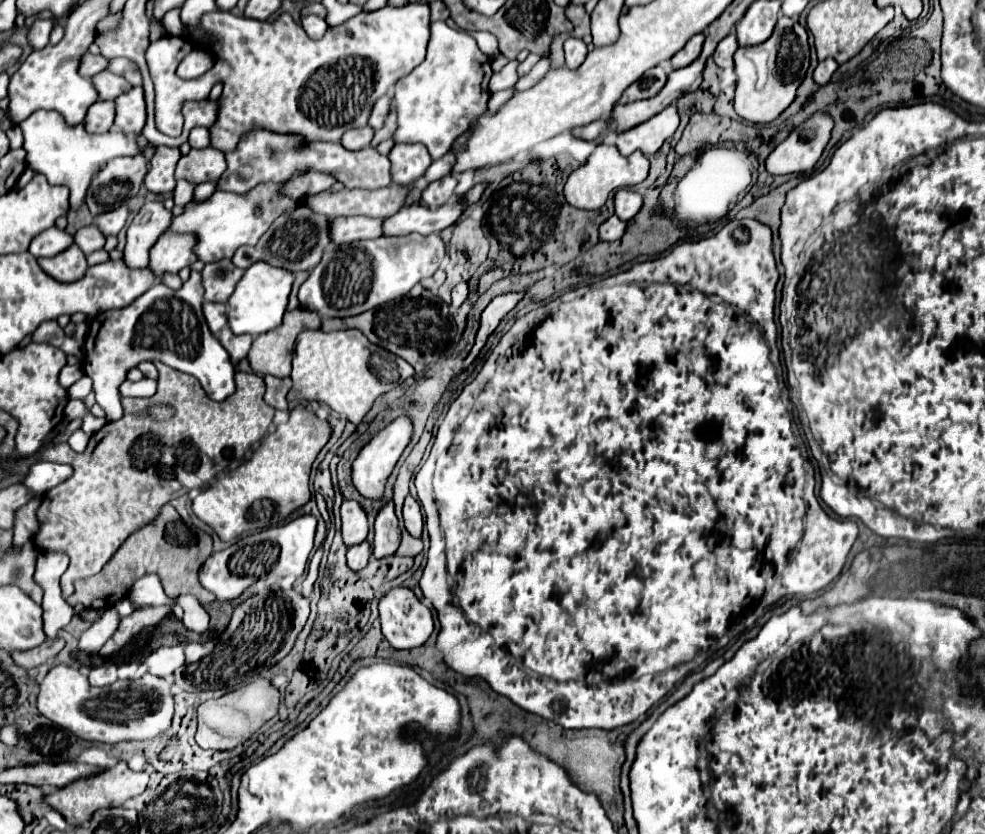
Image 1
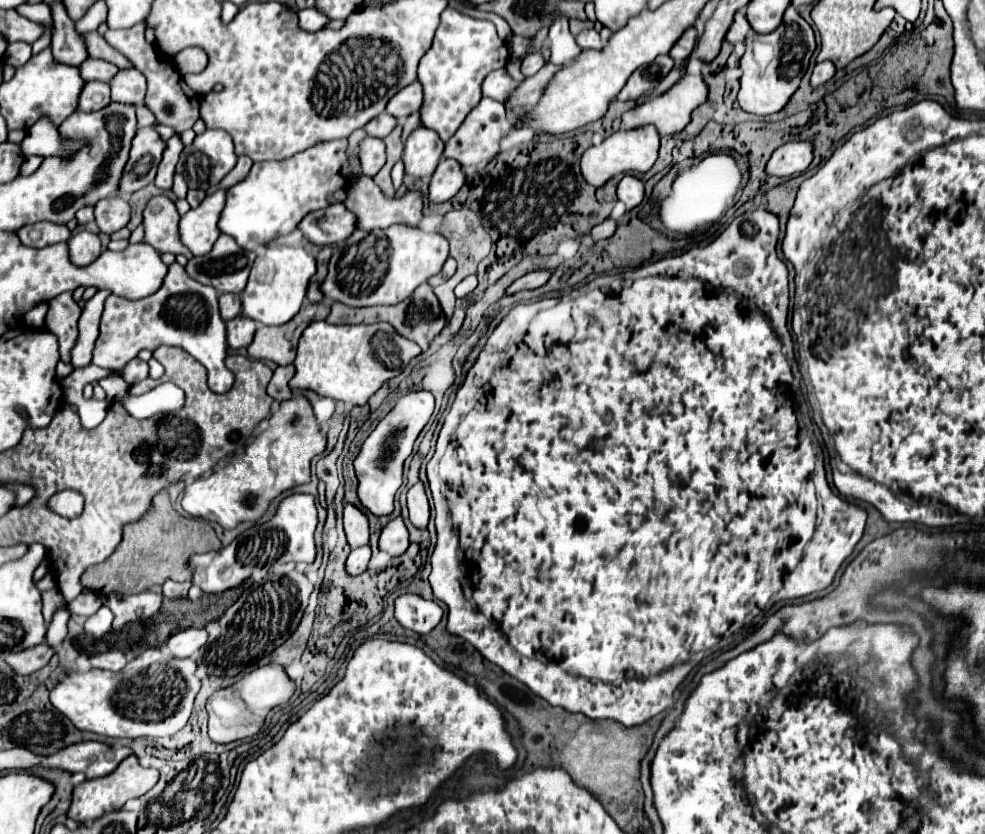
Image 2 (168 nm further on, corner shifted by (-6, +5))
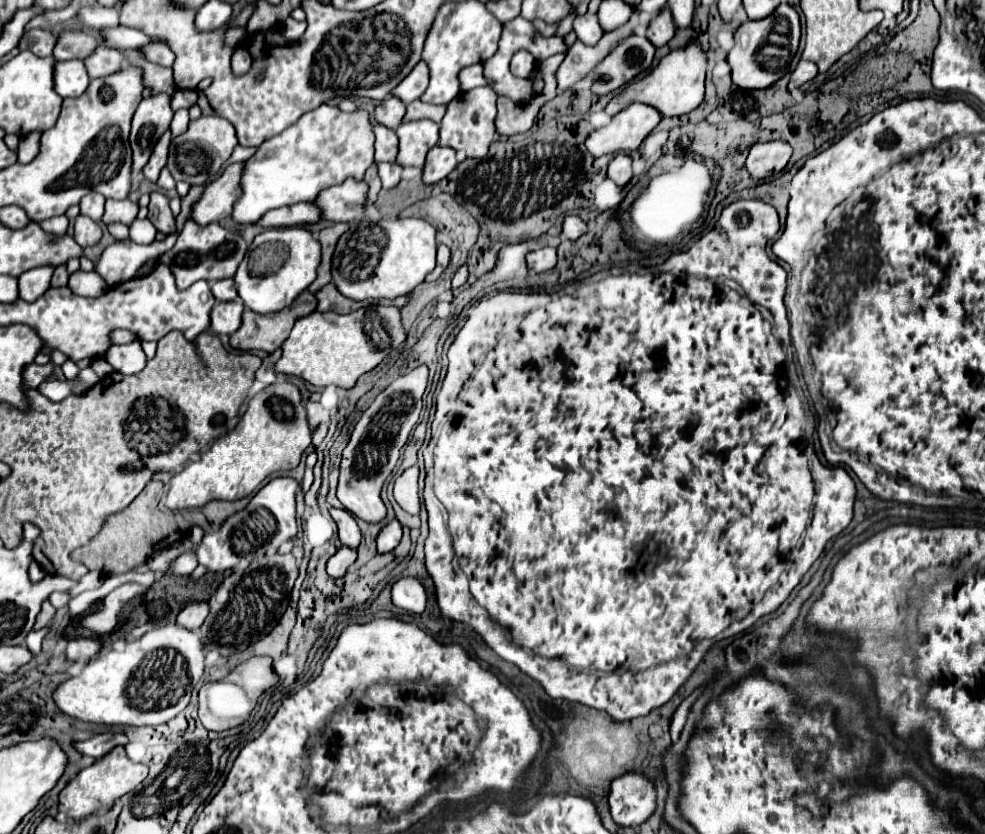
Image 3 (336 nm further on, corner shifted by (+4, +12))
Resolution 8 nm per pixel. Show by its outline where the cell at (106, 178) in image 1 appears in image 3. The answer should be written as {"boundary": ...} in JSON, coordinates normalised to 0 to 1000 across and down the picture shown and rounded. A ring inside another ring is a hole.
{"boundary":[[[159,113],[143,120],[135,149],[133,149],[133,180],[135,180],[135,206],[143,206],[149,197],[155,175],[163,165],[168,156],[172,156],[172,146],[176,141],[172,115]]]}

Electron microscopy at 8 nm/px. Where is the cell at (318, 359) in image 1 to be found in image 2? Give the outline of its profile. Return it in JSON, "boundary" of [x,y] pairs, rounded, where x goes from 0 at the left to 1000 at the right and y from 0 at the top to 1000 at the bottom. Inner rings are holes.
{"boundary":[[[318,385],[304,406],[299,428],[302,445],[293,462],[295,466],[316,466],[328,476],[371,486],[393,454],[405,450],[425,423],[425,414],[405,402],[395,387],[336,390],[332,385]]]}

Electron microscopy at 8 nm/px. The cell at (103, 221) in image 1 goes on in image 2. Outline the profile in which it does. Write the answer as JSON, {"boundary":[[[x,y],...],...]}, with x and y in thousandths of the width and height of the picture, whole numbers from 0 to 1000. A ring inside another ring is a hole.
{"boundary":[[[121,234],[103,239],[96,246],[96,267],[103,279],[113,282],[131,267],[131,253],[133,251],[131,251],[129,239],[121,236]]]}

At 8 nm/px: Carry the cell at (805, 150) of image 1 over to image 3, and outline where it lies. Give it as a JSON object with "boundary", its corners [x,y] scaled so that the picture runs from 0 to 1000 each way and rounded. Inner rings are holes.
{"boundary":[[[795,168],[764,173],[756,201],[764,213],[781,213],[785,209],[791,209],[801,197],[803,187],[805,177]]]}

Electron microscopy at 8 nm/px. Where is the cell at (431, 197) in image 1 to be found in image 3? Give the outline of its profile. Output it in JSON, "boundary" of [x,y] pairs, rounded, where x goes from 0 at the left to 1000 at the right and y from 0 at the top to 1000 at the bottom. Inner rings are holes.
{"boundary":[[[440,175],[434,185],[434,194],[431,194],[431,204],[429,204],[429,218],[440,223],[440,221],[448,218],[450,213],[454,213],[462,199],[464,199],[464,192],[462,192],[460,177]]]}

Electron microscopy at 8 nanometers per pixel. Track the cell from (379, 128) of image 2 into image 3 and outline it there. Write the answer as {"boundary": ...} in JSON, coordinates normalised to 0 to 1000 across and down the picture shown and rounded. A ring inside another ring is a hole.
{"boundary":[[[395,115],[381,127],[379,144],[383,149],[389,149],[389,151],[397,153],[397,156],[403,156],[403,151],[409,146],[409,137],[411,137],[411,125],[407,120]]]}

